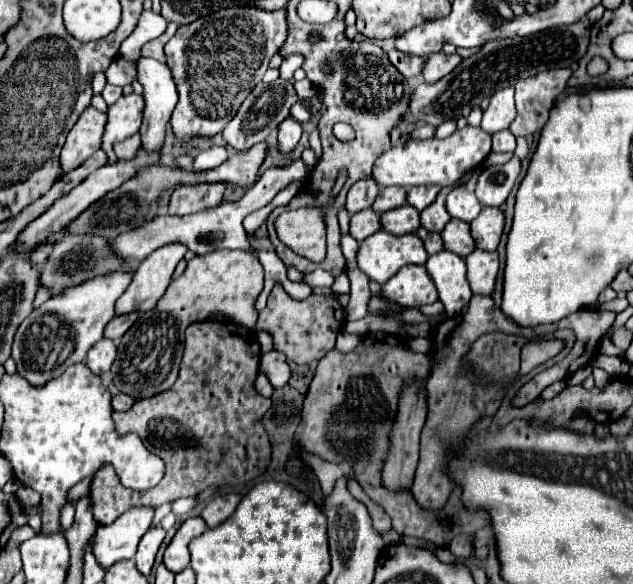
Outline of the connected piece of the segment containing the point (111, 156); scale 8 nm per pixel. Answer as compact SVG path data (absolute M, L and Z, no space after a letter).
M131 93L119 97L107 111L107 125L103 133L103 145L101 149L107 153L107 163L115 163L118 160L113 152L113 143L123 141L131 135L135 135L141 127L143 119L143 97Z

